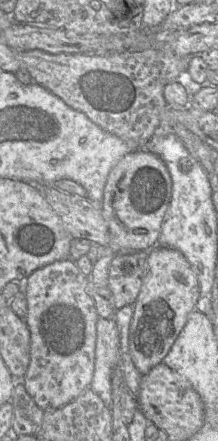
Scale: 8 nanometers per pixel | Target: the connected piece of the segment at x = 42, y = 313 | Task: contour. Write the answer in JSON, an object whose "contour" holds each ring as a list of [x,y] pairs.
{"contour":[[[65,259],[39,268],[24,283],[30,363],[22,380],[27,393],[44,412],[72,402],[92,382],[99,315],[87,292],[89,282],[76,261]]]}

